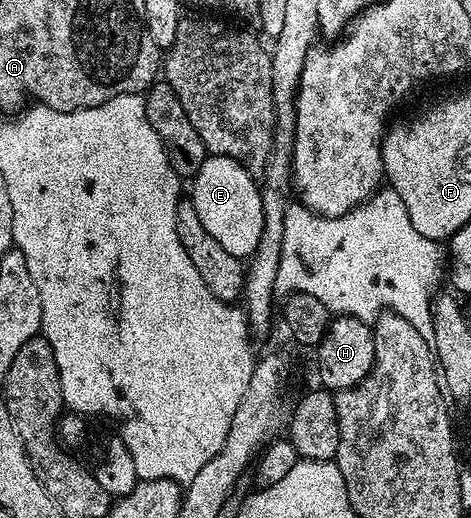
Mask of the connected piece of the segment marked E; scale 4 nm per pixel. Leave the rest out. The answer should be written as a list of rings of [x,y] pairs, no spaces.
[[[206,154],[203,165],[199,165],[199,173],[191,176],[191,183],[191,202],[195,205],[195,217],[199,217],[199,225],[203,225],[203,229],[207,229],[207,233],[211,233],[211,237],[215,237],[215,242],[222,249],[227,249],[231,257],[242,261],[248,260],[259,245],[259,237],[263,237],[263,197],[258,180],[251,173],[247,173],[247,169],[239,165],[239,161],[222,155]]]

